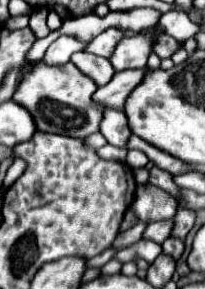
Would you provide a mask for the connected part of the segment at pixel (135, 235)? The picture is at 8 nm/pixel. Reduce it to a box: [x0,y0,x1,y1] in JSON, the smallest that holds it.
[111,223,147,251]

